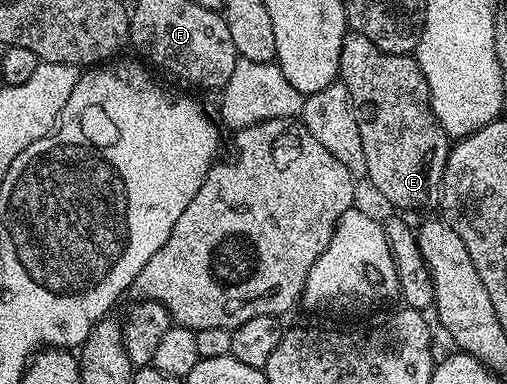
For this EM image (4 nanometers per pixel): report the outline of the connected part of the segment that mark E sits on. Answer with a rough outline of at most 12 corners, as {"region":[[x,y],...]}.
{"region":[[348,30],[366,182],[392,208],[439,202],[449,137],[411,55]]}

